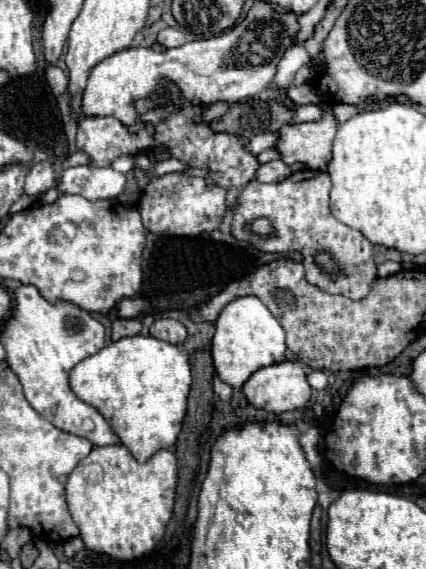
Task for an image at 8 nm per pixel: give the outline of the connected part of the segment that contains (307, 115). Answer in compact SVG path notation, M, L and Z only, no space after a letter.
M304 105L304 107L298 107L294 117L290 119L290 125L296 125L296 123L308 123L308 121L318 121L322 117L322 109L318 105Z

